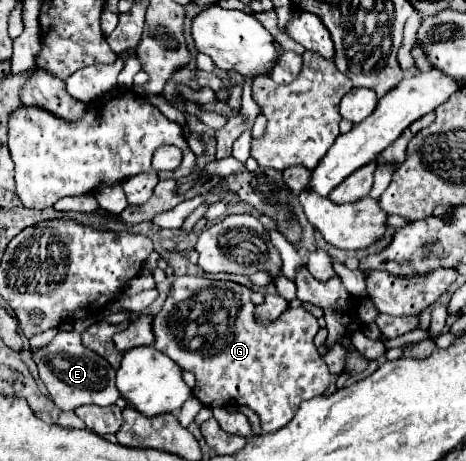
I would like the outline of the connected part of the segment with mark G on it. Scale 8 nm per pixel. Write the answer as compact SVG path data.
M178 276L172 282L162 310L154 316L154 348L162 350L162 354L170 356L170 360L174 360L180 368L190 370L196 376L194 396L204 406L246 406L258 414L262 432L276 432L292 420L300 402L328 390L330 372L312 342L318 332L318 322L310 312L304 308L288 308L276 322L264 326L252 318L254 304L250 302L250 294L250 288L236 282L208 280L202 276Z

